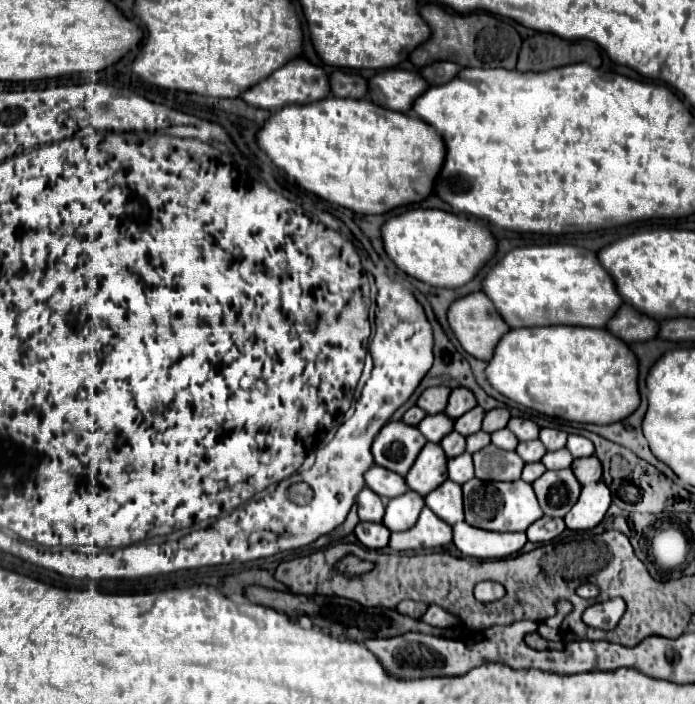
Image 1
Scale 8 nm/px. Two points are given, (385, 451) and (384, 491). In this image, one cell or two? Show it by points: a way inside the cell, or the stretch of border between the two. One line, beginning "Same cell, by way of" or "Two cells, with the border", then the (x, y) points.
Two cells, with the border (375, 463), (378, 466), (382, 466), (382, 468), (387, 468), (388, 470), (396, 472), (396, 474), (400, 474), (400, 476), (404, 477)

